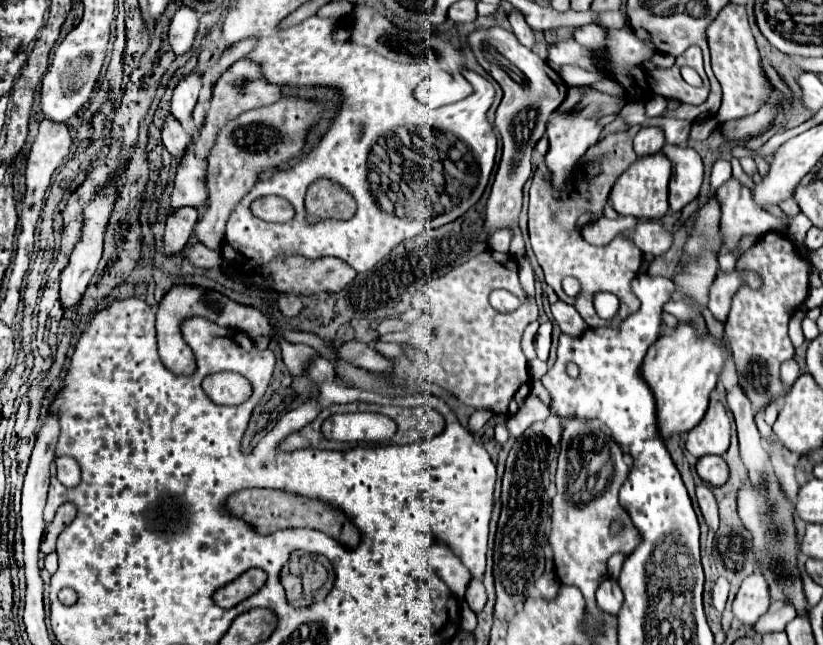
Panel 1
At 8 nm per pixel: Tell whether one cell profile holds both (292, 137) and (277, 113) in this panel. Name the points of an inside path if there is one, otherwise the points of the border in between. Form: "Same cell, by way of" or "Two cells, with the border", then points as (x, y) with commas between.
Same cell, by way of (286, 130)

